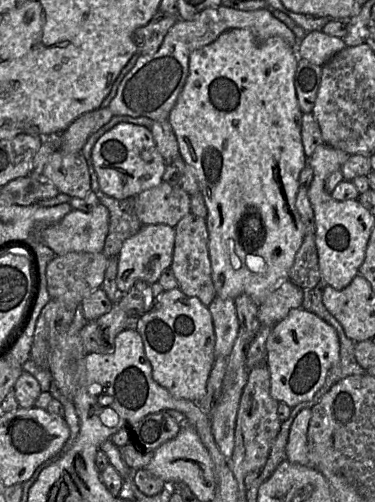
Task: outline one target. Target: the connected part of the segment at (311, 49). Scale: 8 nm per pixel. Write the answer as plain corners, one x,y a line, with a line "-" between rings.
321,31
308,32
303,40
298,41
297,55
299,58
323,66
336,53
346,47
338,37
329,36

